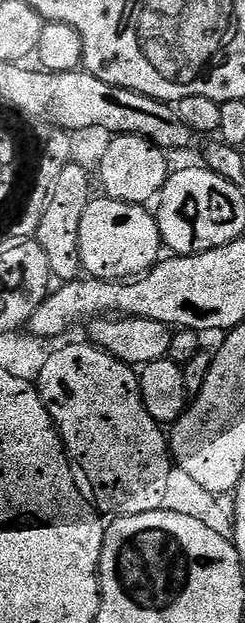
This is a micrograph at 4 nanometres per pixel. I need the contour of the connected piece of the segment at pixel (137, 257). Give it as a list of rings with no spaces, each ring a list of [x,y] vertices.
[[[95,196],[81,216],[81,264],[90,277],[104,280],[131,280],[140,274],[146,274],[156,262],[160,261],[161,239],[156,215],[147,211],[146,205],[137,202],[122,202],[116,198]]]

